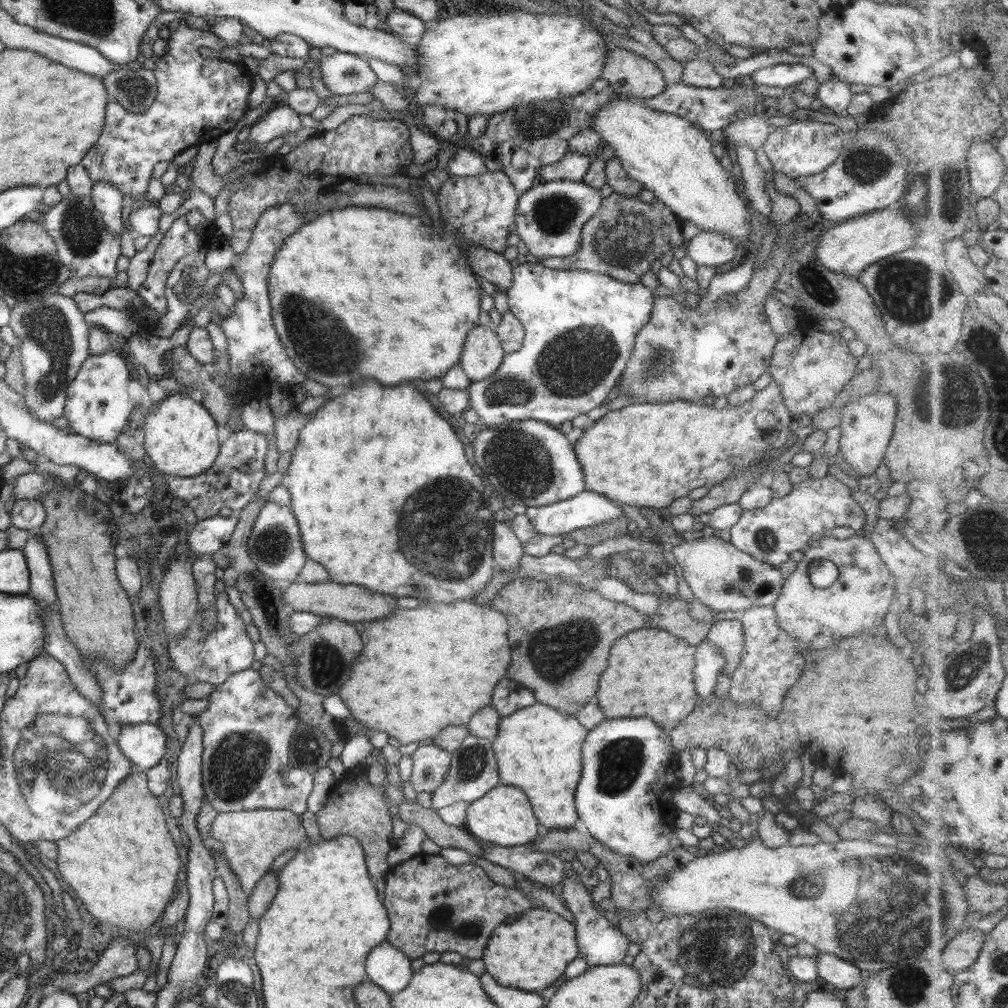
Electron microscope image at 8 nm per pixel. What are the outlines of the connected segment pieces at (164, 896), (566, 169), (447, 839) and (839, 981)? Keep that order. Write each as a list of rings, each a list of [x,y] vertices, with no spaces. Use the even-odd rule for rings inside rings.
[[[135,771],[114,789],[107,800],[96,806],[87,822],[83,821],[66,838],[54,843],[57,847],[57,872],[73,890],[77,903],[99,922],[121,928],[129,936],[148,930],[157,916],[164,912],[173,896],[181,862],[178,848],[171,842],[171,836],[167,832],[165,818],[157,798],[147,789],[145,773]]]
[[[567,152],[561,160],[557,160],[553,164],[547,164],[547,166],[541,166],[538,170],[538,181],[580,181],[587,172],[589,165],[586,156]]]
[[[403,800],[398,808],[399,818],[407,825],[415,824],[424,831],[426,838],[439,848],[459,848],[479,857],[481,847],[464,827],[448,826],[438,818],[435,810],[419,807]]]
[[[817,952],[816,970],[820,982],[831,984],[835,988],[850,989],[863,980],[863,974],[857,967],[831,954]]]

